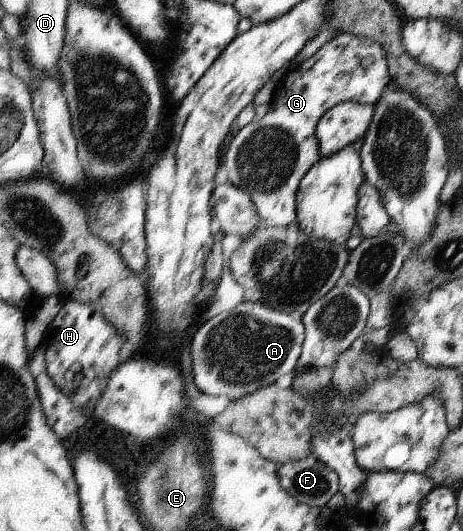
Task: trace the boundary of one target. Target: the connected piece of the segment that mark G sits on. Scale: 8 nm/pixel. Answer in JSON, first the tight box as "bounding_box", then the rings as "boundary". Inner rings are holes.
{"bounding_box":[223,33,391,228],"boundary":[[[338,33],[326,41],[311,57],[297,65],[295,71],[288,70],[274,90],[274,98],[268,112],[260,120],[252,119],[238,130],[236,136],[226,144],[223,153],[223,166],[228,172],[228,180],[243,190],[255,204],[261,220],[261,228],[288,227],[297,220],[297,195],[306,174],[320,162],[322,152],[317,137],[317,124],[334,105],[344,101],[358,101],[375,105],[391,84],[388,54],[373,37]]]}

